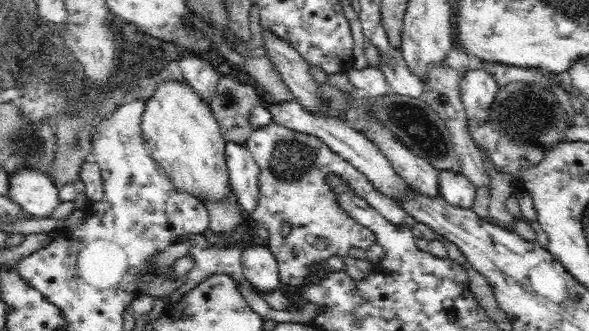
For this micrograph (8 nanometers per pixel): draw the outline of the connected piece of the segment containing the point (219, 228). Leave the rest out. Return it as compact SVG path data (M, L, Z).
M232 189L225 199L217 199L217 201L206 201L202 197L198 199L207 208L210 217L208 228L214 233L233 235L243 223L243 209L238 205L237 196Z

